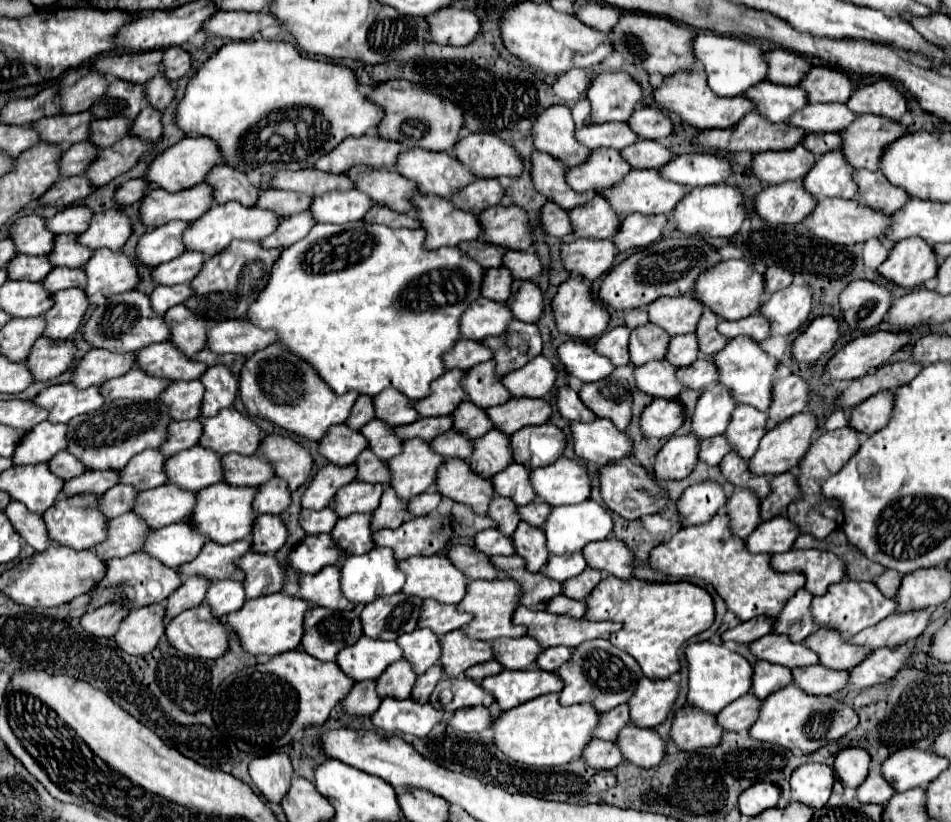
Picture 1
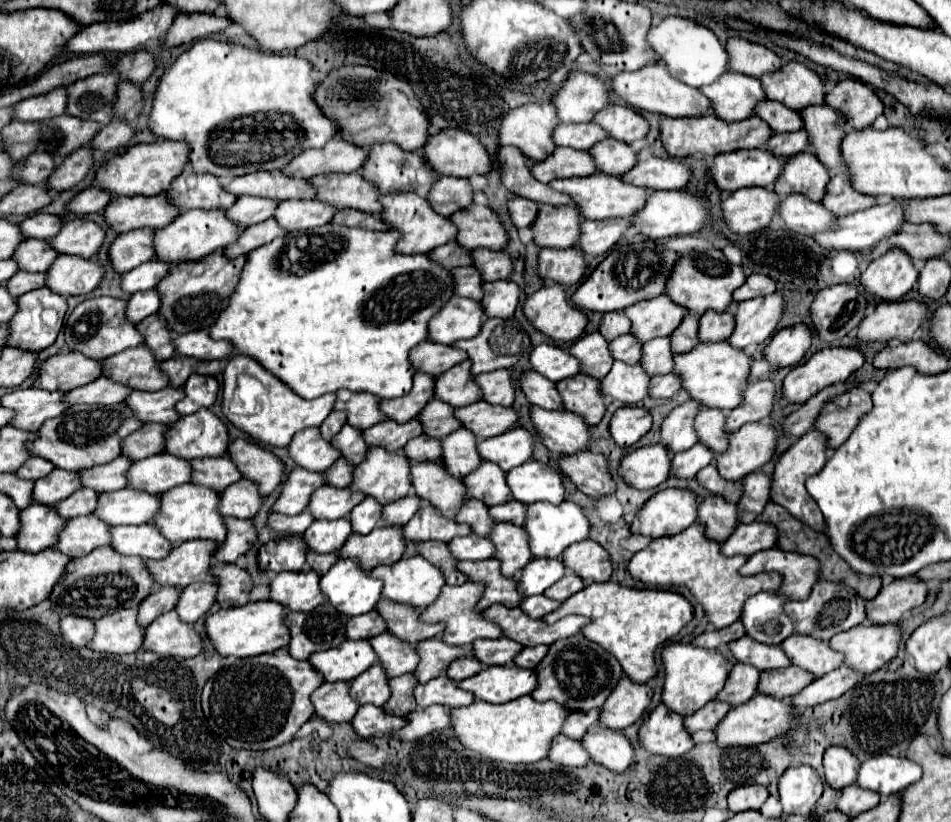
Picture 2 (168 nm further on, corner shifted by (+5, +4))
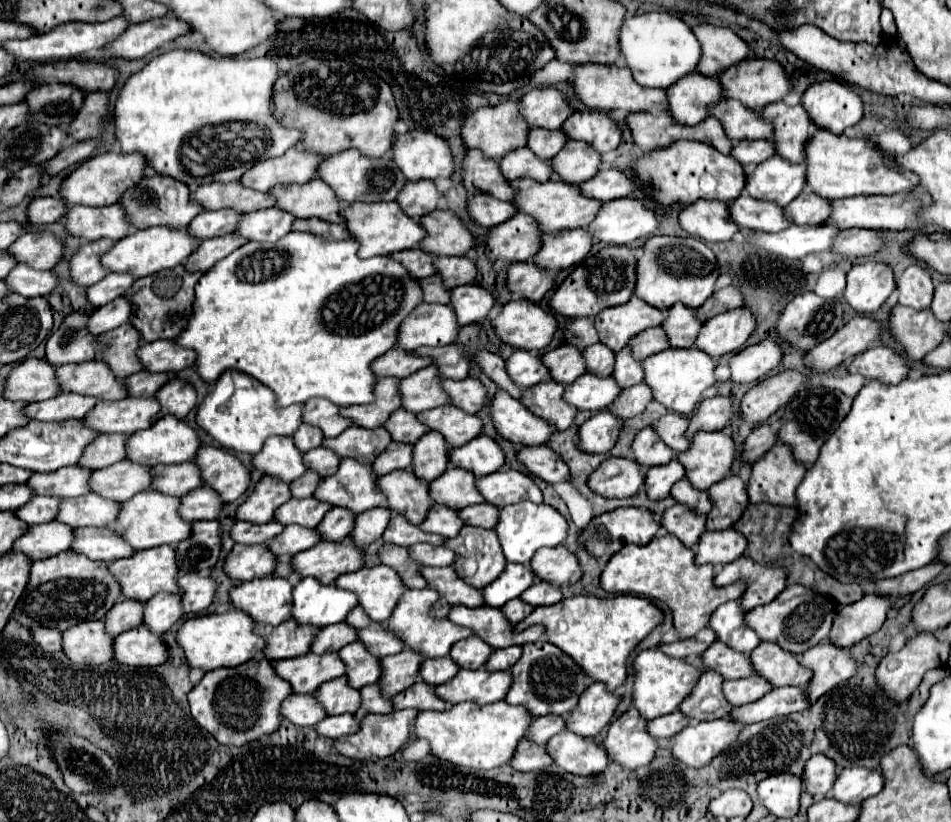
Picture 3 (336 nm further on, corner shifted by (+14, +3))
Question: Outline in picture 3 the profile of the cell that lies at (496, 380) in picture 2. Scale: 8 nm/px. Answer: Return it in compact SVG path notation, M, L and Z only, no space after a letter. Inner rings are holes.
M470 377L462 381L442 379L440 385L448 393L450 403L466 413L472 413L472 415L478 413L486 401L486 389L478 379L470 379Z

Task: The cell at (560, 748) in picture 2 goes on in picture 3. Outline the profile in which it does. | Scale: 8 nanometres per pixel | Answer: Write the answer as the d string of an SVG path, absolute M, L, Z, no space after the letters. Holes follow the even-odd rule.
M520 741L514 757L510 759L510 765L518 771L538 771L550 767L552 759L542 745L536 745L532 741Z

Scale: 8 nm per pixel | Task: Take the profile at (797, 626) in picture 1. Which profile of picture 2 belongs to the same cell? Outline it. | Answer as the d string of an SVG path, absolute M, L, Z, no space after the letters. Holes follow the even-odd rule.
M759 592L745 602L741 622L747 628L747 636L763 644L781 644L795 632L791 616L783 612L783 604L789 598L775 592Z

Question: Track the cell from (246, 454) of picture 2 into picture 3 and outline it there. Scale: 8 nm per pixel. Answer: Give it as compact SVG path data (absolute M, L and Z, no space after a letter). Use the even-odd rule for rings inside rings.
M202 445L194 457L204 485L212 487L224 503L236 501L250 483L248 469L230 453L220 447Z

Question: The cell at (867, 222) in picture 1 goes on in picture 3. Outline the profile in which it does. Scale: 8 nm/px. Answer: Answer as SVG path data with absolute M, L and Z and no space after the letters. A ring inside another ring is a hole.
M746 193L730 201L728 209L730 209L730 217L740 229L776 233L790 225L782 207L768 201L758 201Z

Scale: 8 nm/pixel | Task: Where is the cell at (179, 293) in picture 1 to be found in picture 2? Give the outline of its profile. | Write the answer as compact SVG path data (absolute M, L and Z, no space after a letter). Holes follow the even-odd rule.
M147 290L147 292L135 292L129 298L129 306L127 306L127 318L131 322L141 322L143 318L155 314L159 310L159 292Z

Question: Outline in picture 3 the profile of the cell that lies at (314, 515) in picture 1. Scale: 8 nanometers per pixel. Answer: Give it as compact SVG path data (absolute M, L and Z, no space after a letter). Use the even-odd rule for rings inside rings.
M236 521L230 529L230 537L242 545L256 545L256 543L268 543L278 533L282 533L282 529L284 529L284 525L280 525L276 521L270 521L264 525L250 525L244 521Z

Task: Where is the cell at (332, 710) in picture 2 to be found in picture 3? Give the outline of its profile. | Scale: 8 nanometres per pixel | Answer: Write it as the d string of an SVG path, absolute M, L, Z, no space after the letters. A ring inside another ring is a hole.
M292 695L286 697L280 705L280 715L294 723L296 727L314 727L318 721L326 717L320 703L314 699L314 695Z

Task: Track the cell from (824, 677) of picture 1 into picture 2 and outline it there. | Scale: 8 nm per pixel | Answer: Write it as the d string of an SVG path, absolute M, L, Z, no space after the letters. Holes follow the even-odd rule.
M777 668L771 672L761 672L759 680L759 692L771 694L775 698L785 698L785 696L797 696L807 684L811 684L815 676L811 672L803 672L803 668Z

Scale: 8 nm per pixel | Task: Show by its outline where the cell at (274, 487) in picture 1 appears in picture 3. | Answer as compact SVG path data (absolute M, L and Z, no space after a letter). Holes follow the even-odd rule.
M198 487L186 493L182 499L182 505L178 507L178 513L182 513L182 519L186 521L200 521L200 519L216 519L222 509L222 499L218 493L210 487Z

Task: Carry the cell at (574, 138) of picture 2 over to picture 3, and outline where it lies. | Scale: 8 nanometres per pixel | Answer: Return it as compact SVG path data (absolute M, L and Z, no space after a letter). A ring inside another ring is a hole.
M530 129L526 147L536 153L536 157L552 159L566 143L566 135L562 131L550 131L550 129Z

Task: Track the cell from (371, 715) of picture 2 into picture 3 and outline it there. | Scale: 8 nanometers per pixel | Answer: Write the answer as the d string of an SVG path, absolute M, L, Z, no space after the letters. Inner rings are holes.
M350 713L326 717L324 721L320 721L316 725L316 733L322 737L328 737L328 739L340 739L340 737L356 733L358 729L360 729L360 723Z

